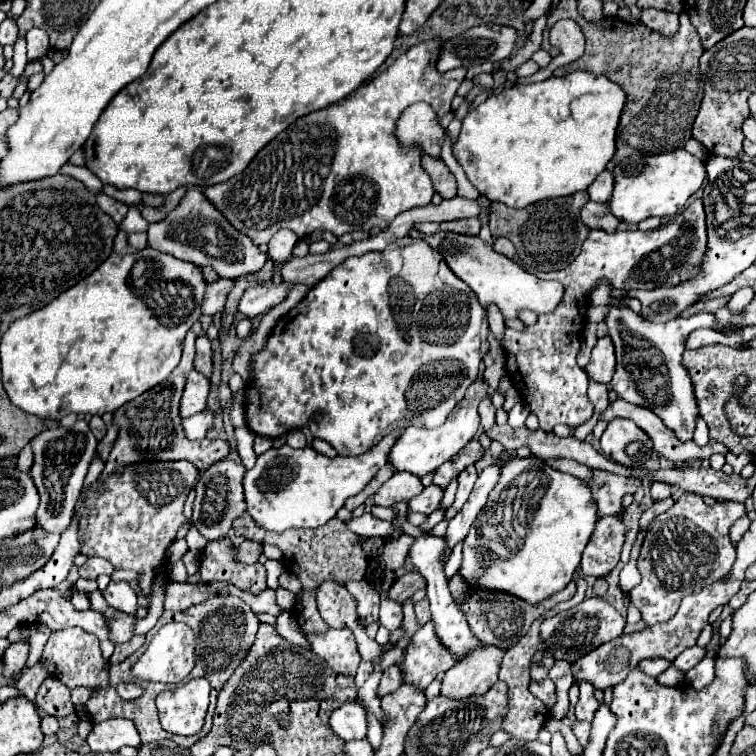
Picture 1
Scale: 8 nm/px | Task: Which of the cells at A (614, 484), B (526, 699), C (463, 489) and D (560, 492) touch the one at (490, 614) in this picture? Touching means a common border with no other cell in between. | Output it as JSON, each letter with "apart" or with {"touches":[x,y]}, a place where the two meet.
{"A":"apart","B":{"touches":[522,636]},"C":"apart","D":{"touches":[520,598]}}

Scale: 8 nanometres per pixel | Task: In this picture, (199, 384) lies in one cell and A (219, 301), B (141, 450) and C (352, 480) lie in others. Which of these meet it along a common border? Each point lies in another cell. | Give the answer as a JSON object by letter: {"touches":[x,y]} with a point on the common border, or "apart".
{"A":"apart","B":{"touches":[182,393]},"C":"apart"}

